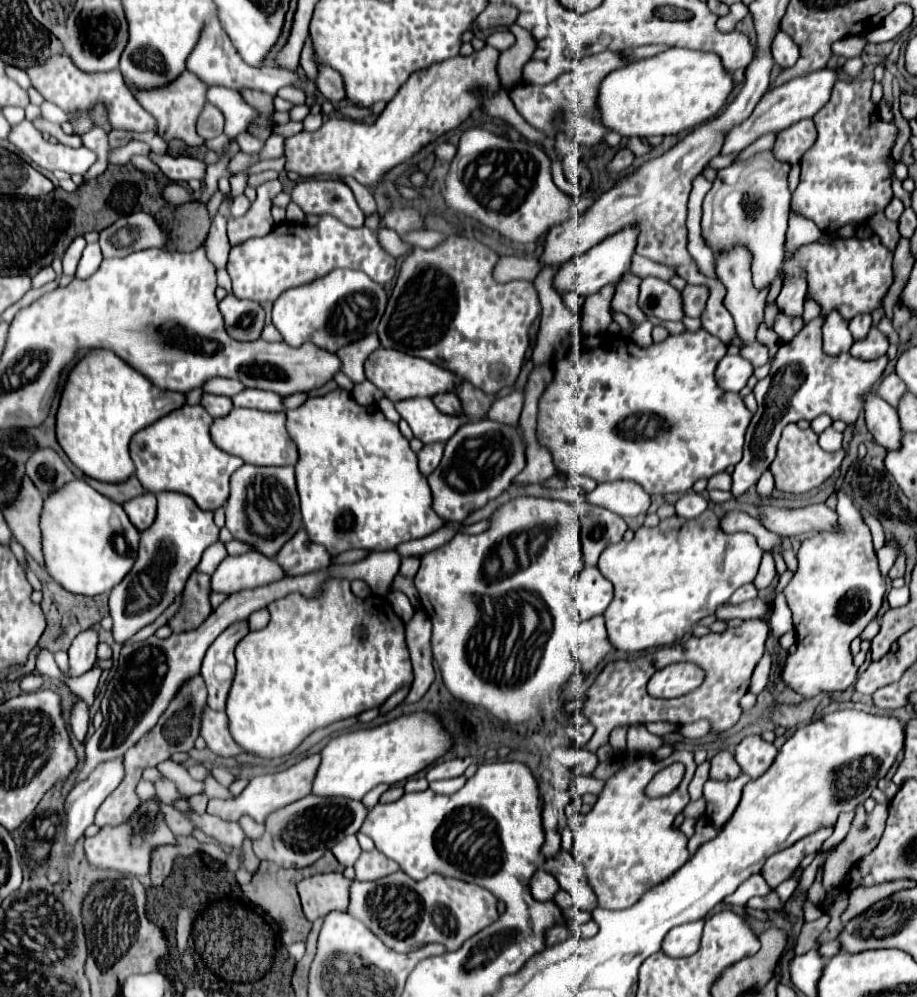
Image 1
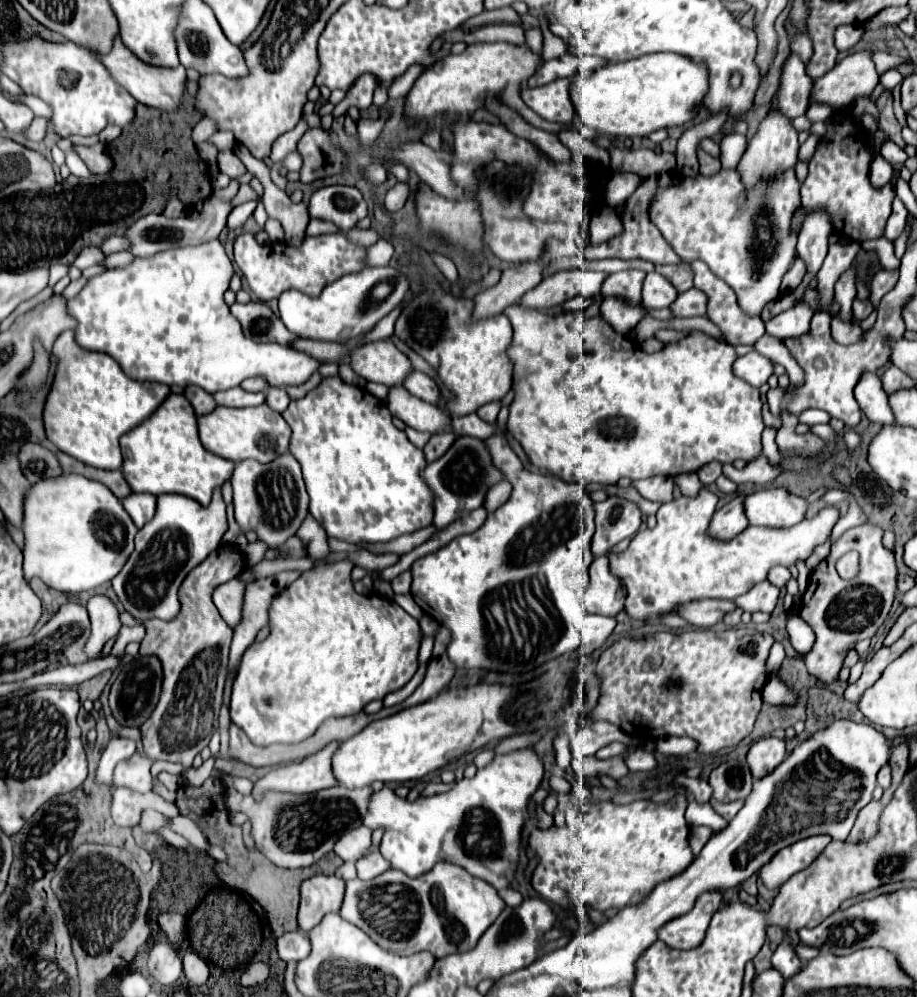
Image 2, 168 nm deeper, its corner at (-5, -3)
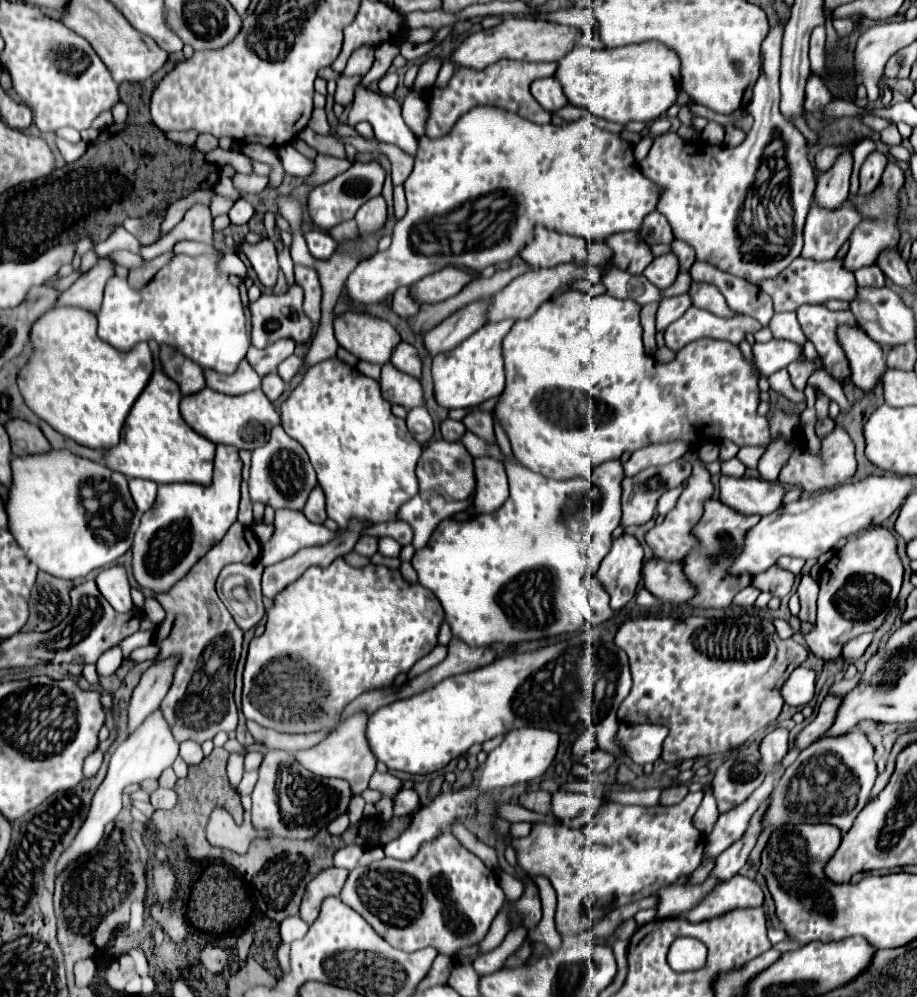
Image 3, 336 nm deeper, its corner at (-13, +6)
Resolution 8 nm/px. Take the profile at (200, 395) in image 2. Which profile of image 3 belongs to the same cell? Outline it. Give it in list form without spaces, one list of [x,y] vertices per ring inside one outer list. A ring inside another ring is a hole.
[[[162,344],[160,346],[160,362],[162,362],[164,374],[170,376],[178,384],[178,388],[184,396],[200,392],[206,386],[202,368],[198,368],[198,364],[194,364],[192,360],[178,356],[178,352],[174,352],[174,348],[166,348]]]

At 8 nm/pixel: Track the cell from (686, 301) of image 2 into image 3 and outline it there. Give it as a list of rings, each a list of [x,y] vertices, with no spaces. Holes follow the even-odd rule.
[[[688,294],[662,300],[660,302],[660,308],[658,308],[658,314],[656,314],[656,330],[658,332],[666,330],[666,326],[670,322],[678,320],[690,306],[692,306],[692,302],[690,302],[690,296]]]

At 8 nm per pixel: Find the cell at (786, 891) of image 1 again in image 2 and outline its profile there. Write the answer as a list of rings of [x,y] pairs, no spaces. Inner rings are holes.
[[[786,935],[782,939],[782,943],[778,945],[778,949],[772,955],[772,967],[778,969],[782,973],[782,977],[794,977],[794,973],[798,973],[798,969],[802,969],[802,961],[798,959],[796,951],[792,949],[790,937]]]

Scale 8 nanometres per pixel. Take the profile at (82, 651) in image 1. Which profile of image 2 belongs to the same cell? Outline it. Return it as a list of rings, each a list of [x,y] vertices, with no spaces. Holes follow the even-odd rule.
[[[92,597],[88,601],[88,615],[90,615],[90,637],[86,645],[82,647],[88,661],[94,661],[100,657],[100,651],[108,639],[112,639],[120,631],[120,619],[118,609],[108,597]]]

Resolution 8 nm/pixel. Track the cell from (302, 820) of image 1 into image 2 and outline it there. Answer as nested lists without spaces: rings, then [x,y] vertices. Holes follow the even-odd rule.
[[[330,787],[312,795],[268,793],[260,803],[246,797],[242,811],[252,821],[252,839],[256,841],[256,849],[278,867],[298,869],[314,865],[334,849],[334,843],[342,837],[342,833],[362,825],[372,793],[374,791],[370,787]]]

